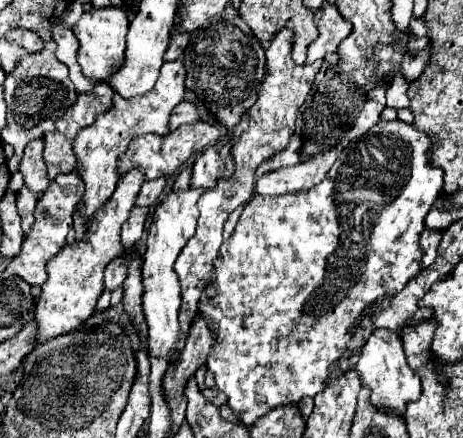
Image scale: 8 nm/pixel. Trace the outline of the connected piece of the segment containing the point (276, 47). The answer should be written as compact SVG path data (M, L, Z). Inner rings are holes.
M281 30L265 46L265 50L267 50L267 78L261 84L257 102L249 108L249 128L241 134L241 138L231 148L231 158L235 162L233 176L227 178L225 182L219 182L219 186L215 190L207 190L199 198L201 216L199 216L199 222L197 222L195 236L187 242L187 246L181 250L181 254L175 262L175 272L177 272L181 288L183 288L183 306L181 306L181 316L179 316L183 336L173 350L173 360L177 360L177 354L185 346L189 326L191 326L195 314L197 314L199 296L205 290L205 284L209 282L209 278L213 274L213 266L215 266L219 248L223 244L223 224L225 224L225 220L229 218L229 214L235 208L245 206L255 196L255 172L257 172L257 168L265 160L271 160L275 154L279 154L287 148L291 136L295 134L295 122L297 122L299 108L305 104L305 100L307 100L307 96L313 88L315 76L319 74L321 66L325 64L325 60L317 60L313 64L297 66L291 58L291 44L293 44L293 30Z

